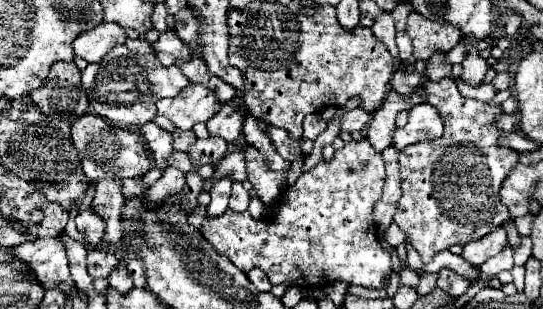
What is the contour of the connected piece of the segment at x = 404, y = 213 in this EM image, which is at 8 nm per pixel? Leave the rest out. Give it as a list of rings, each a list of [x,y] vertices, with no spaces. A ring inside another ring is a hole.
[[[426,79],[424,91],[428,103],[438,107],[444,119],[444,135],[434,141],[408,145],[400,153],[404,193],[398,201],[394,223],[410,237],[410,245],[420,253],[422,261],[430,263],[434,253],[482,239],[510,219],[498,191],[518,163],[518,153],[498,145],[502,131],[494,119],[504,113],[500,105],[464,99],[456,83],[430,83]]]

